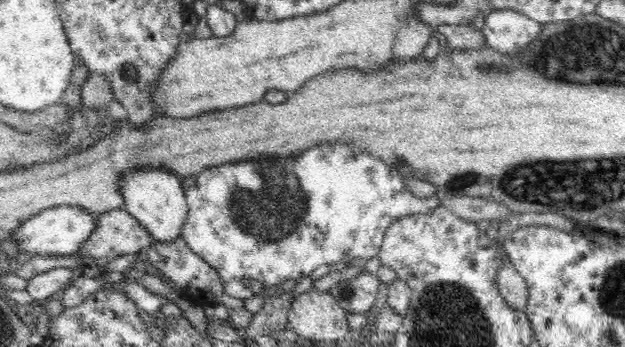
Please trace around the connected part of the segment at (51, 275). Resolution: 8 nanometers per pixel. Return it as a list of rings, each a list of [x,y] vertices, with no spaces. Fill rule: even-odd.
[[[58,267],[37,274],[27,281],[27,291],[34,300],[58,297],[73,281],[72,270]]]

